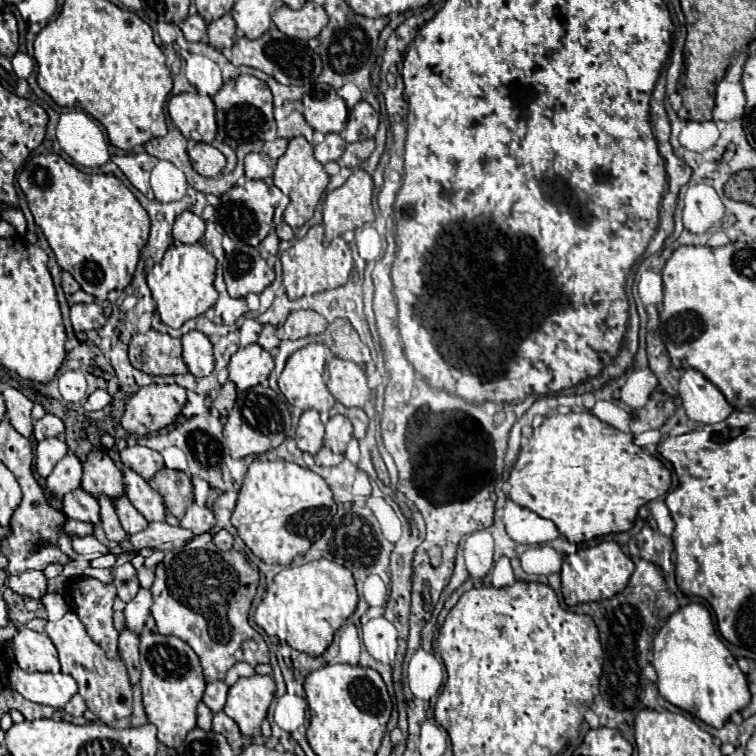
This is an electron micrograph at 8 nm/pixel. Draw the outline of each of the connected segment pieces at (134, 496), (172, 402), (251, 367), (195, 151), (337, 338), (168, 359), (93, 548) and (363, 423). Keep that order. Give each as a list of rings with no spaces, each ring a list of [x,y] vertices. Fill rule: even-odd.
[[[124,470],[124,482],[126,482],[126,496],[130,498],[132,506],[148,520],[148,522],[164,522],[166,506],[164,500],[152,486],[140,478],[134,470]]]
[[[178,384],[142,386],[126,404],[122,426],[136,436],[154,434],[168,426],[186,404],[186,390]]]
[[[258,344],[238,348],[238,352],[230,358],[228,364],[230,380],[236,384],[238,390],[246,390],[260,384],[264,378],[268,378],[272,368],[274,358]]]
[[[194,142],[188,148],[190,154],[190,162],[192,168],[202,174],[202,176],[218,176],[224,166],[226,166],[226,158],[220,150],[216,150],[212,144],[204,144],[204,142]]]
[[[338,318],[322,334],[322,342],[334,352],[334,356],[342,360],[352,360],[358,366],[364,366],[370,362],[370,350],[360,340],[358,332],[352,328],[352,324],[346,318]]]
[[[148,330],[146,334],[132,336],[130,362],[134,368],[152,376],[176,376],[188,372],[182,360],[180,340],[158,330]]]
[[[86,534],[86,536],[70,536],[70,542],[72,542],[74,552],[78,552],[78,554],[90,554],[90,552],[102,552],[102,554],[106,554],[108,552],[108,548],[104,544],[100,544],[90,534]]]
[[[348,408],[348,418],[354,426],[354,438],[364,438],[366,428],[368,428],[368,416],[364,414],[362,408]]]

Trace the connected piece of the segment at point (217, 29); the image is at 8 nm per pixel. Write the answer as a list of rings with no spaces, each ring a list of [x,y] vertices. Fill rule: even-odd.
[[[224,14],[222,18],[208,24],[208,40],[218,50],[232,48],[236,40],[236,24],[230,14]]]

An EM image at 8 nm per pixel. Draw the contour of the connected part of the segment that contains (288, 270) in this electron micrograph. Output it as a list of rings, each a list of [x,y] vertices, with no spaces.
[[[322,208],[323,220],[308,230],[304,238],[298,238],[286,252],[282,252],[280,262],[284,270],[284,286],[290,300],[296,300],[306,294],[316,294],[324,290],[338,288],[346,284],[350,272],[352,272],[352,252],[350,246],[344,242],[342,236],[336,236],[328,246],[322,244],[324,240],[324,208]]]

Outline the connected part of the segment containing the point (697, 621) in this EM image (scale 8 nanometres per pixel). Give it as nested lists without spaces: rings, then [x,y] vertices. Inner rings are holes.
[[[688,604],[676,610],[655,634],[652,654],[660,696],[712,728],[722,728],[730,714],[740,712],[750,702],[746,676],[738,668],[736,658],[716,636],[712,616],[702,604]]]

